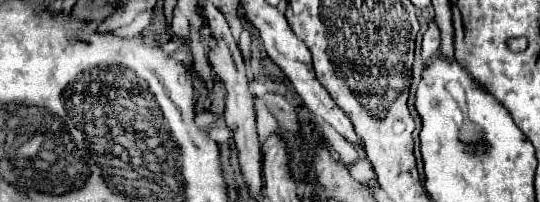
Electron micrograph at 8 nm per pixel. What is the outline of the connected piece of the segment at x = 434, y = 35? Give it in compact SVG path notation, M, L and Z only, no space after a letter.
M434 20L428 22L428 30L422 38L422 60L428 62L440 48L440 28Z

